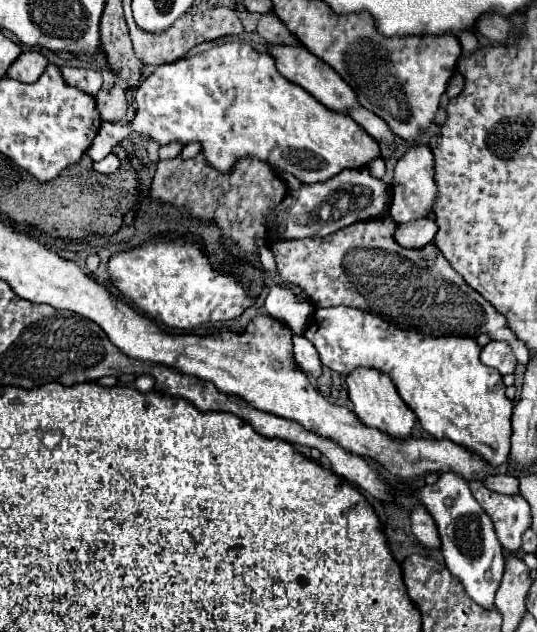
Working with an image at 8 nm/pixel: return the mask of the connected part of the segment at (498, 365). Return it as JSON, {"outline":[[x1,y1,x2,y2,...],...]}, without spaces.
{"outline":[[493,340,481,350,481,362,499,370,503,376,513,374,515,366,517,366,511,346,507,342,493,342]]}

